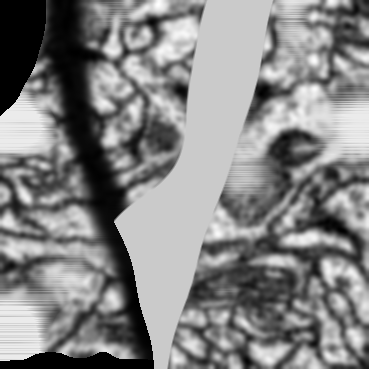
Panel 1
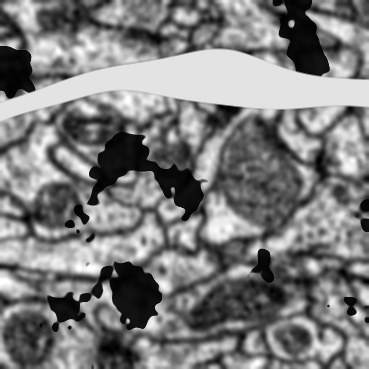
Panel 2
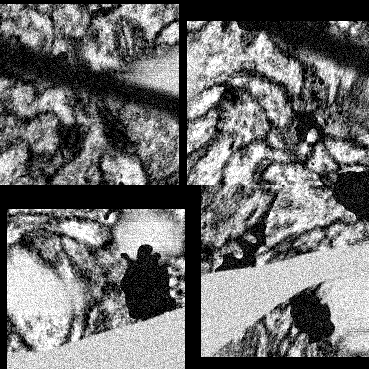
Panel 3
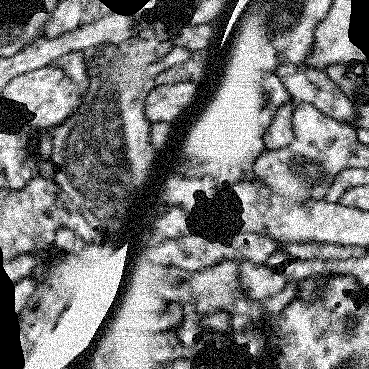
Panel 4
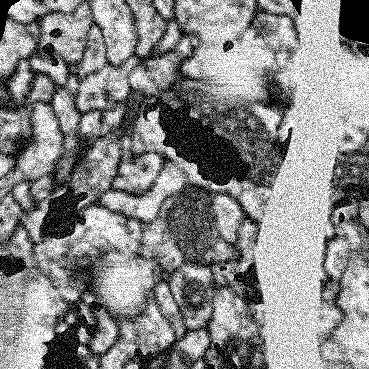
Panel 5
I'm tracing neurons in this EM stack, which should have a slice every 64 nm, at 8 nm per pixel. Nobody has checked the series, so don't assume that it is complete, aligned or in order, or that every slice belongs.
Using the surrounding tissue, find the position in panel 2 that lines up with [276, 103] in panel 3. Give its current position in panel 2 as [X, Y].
[283, 272]

